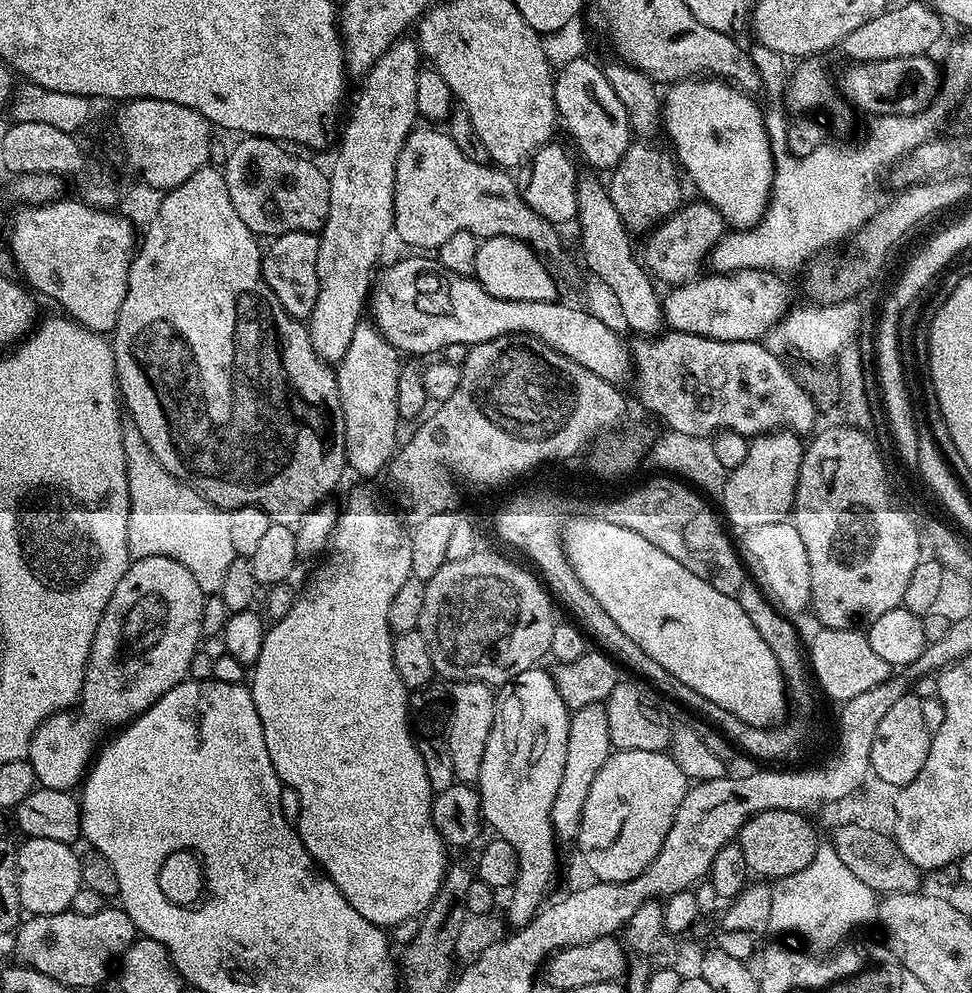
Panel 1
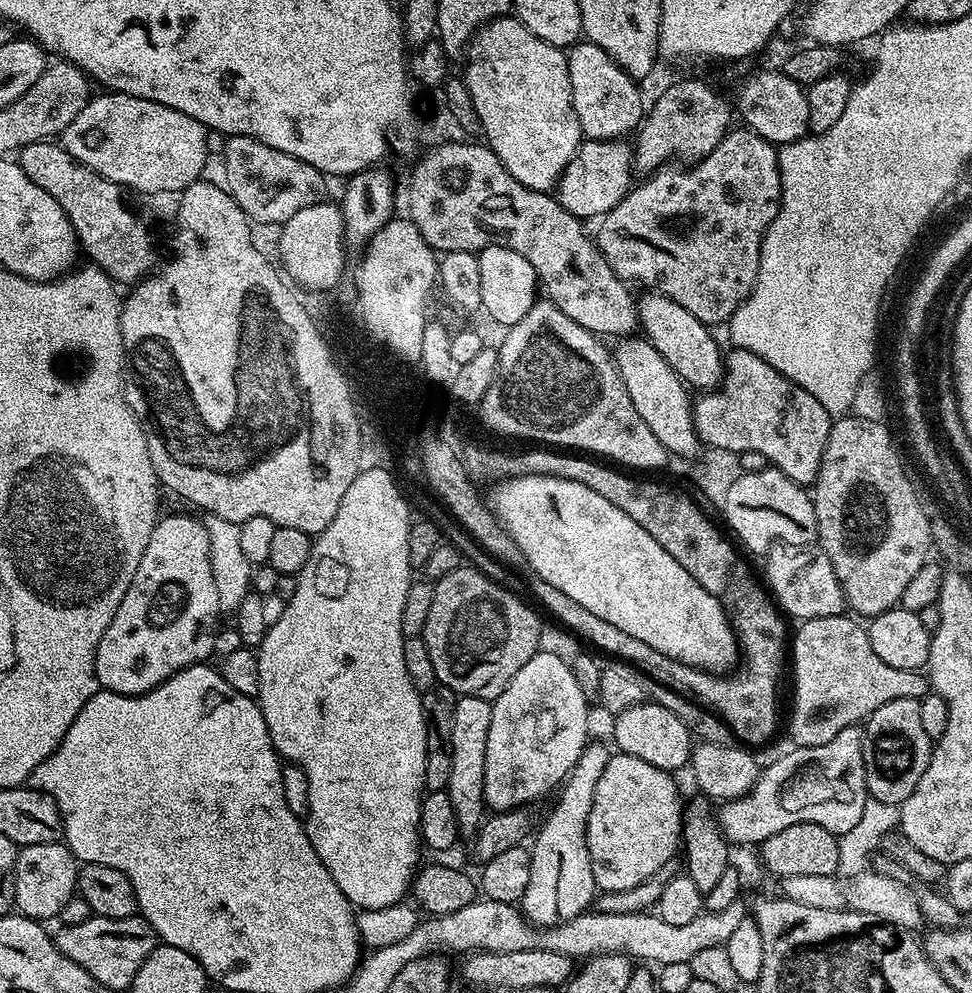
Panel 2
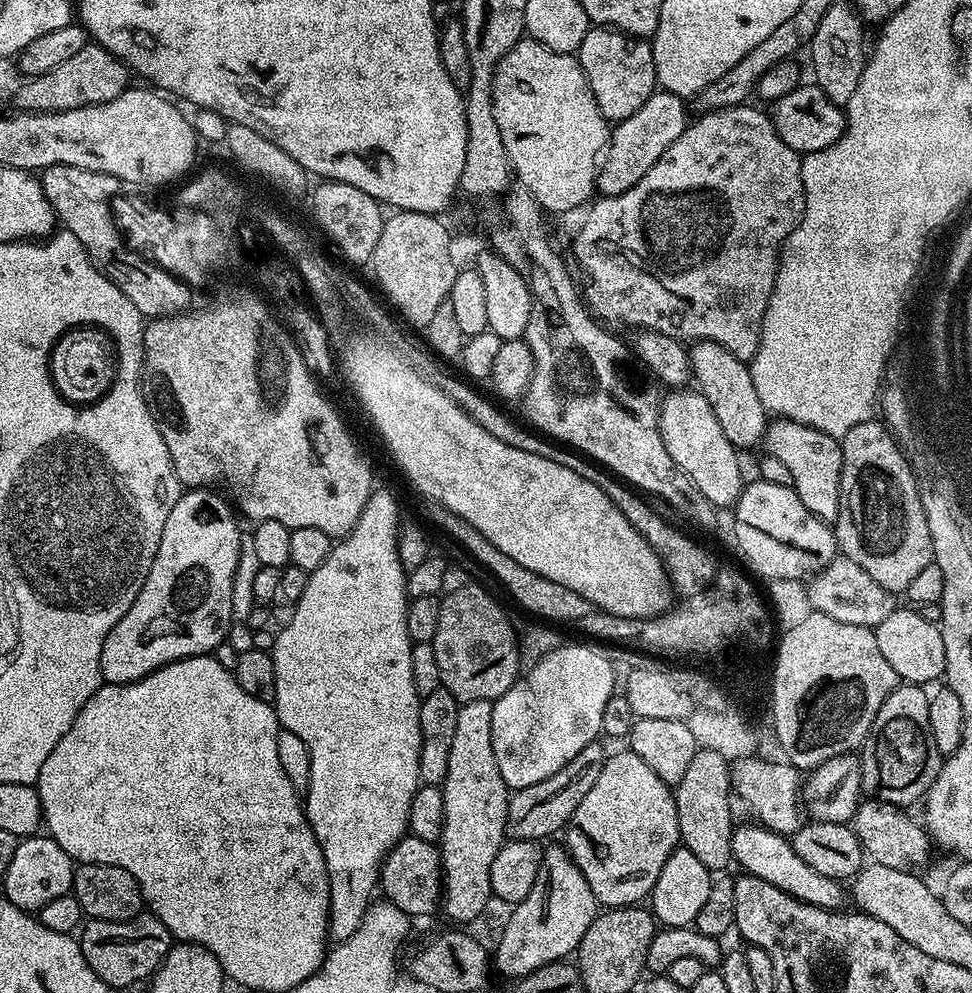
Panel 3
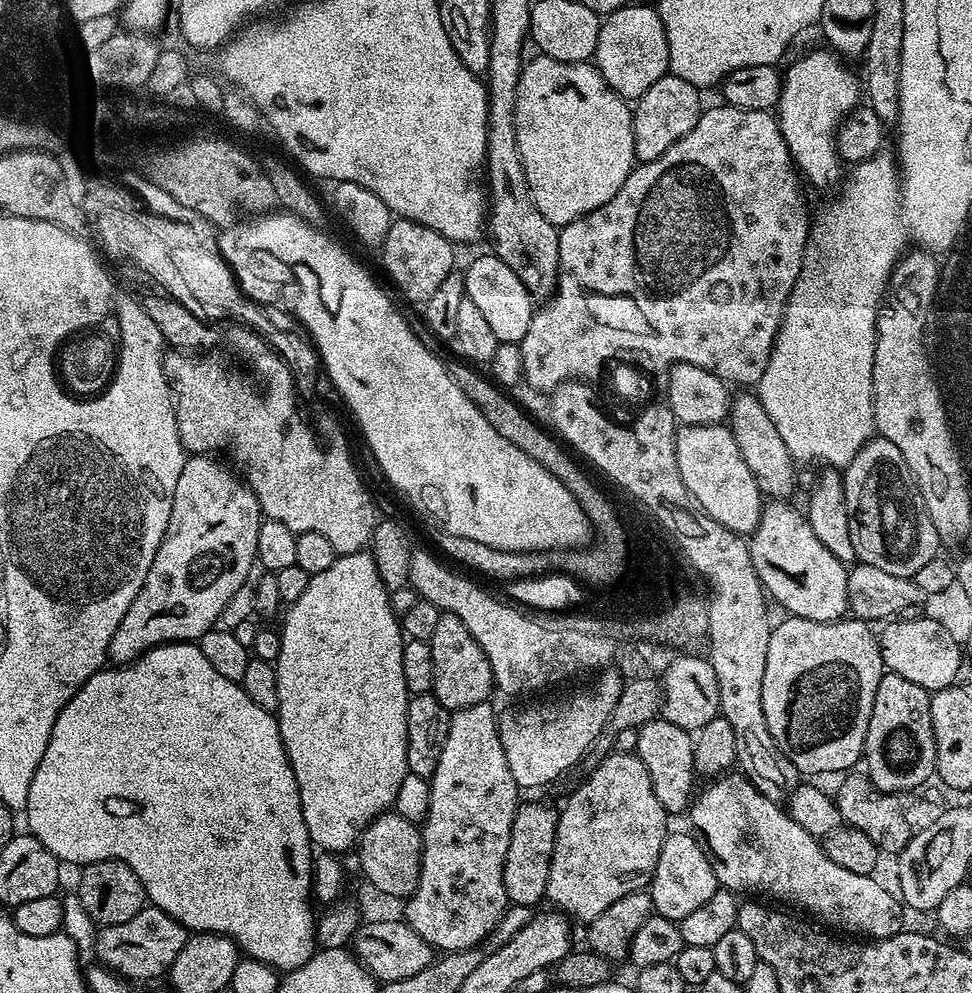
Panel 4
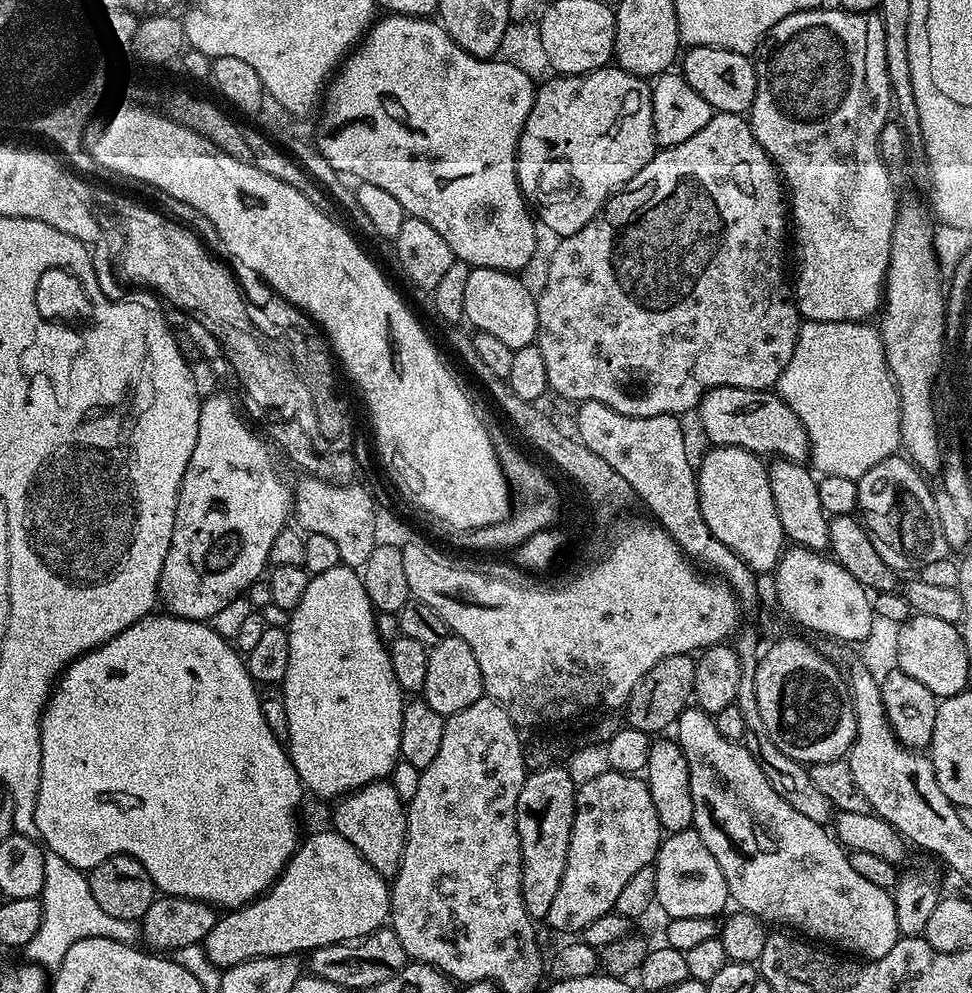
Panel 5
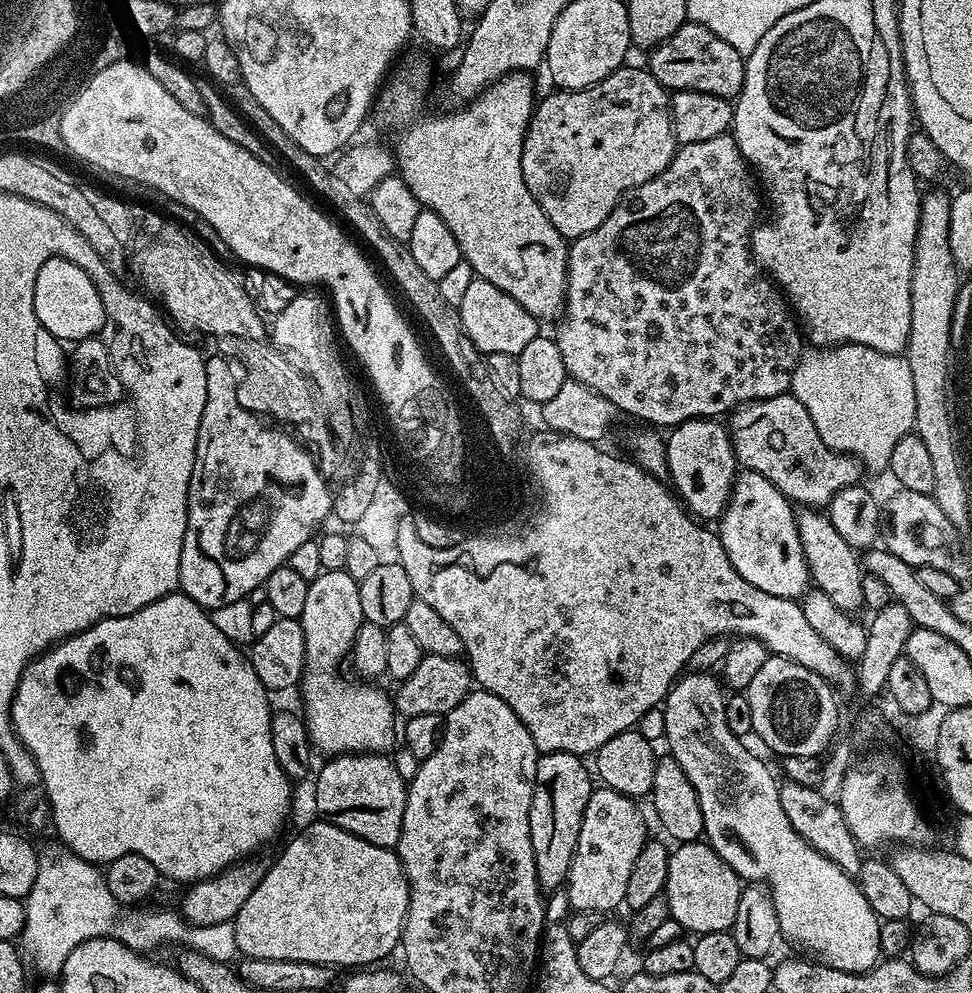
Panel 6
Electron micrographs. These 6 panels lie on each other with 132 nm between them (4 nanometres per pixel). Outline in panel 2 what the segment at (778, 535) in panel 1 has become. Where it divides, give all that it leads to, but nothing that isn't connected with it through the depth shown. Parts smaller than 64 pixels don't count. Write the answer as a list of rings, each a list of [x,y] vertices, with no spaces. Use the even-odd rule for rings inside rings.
[[[777,543],[768,549],[766,559],[768,559],[768,580],[767,587],[770,589],[771,595],[775,602],[789,617],[790,615],[796,619],[796,622],[805,620],[813,620],[814,618],[830,618],[831,616],[842,616],[846,612],[846,601],[844,599],[844,591],[838,582],[838,578],[834,574],[834,566],[830,562],[830,558],[826,558],[823,550],[815,550],[808,546],[797,546],[795,544]]]

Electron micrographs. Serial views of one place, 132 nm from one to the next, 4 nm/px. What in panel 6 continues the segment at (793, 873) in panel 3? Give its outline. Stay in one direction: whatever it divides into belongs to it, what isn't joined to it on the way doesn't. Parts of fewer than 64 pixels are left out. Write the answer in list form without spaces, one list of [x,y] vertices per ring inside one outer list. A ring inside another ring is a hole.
[[[689,671],[687,674],[681,675],[673,684],[672,689],[664,697],[662,705],[664,736],[668,739],[667,751],[678,762],[678,766],[682,766],[682,774],[686,774],[686,778],[690,778],[690,786],[694,786],[694,794],[698,794],[698,806],[702,806],[702,822],[704,823],[704,836],[707,843],[712,845],[712,848],[722,858],[722,862],[726,862],[726,866],[730,866],[736,871],[736,875],[740,877],[741,881],[755,882],[761,886],[766,885],[766,891],[771,896],[774,902],[774,910],[778,914],[781,937],[785,941],[788,939],[790,943],[805,948],[809,952],[805,952],[809,957],[815,958],[819,963],[830,966],[834,970],[869,972],[870,969],[876,967],[882,956],[880,950],[880,925],[882,921],[880,917],[874,914],[874,910],[870,910],[870,902],[866,902],[866,894],[862,894],[859,883],[853,877],[847,876],[838,866],[834,866],[834,862],[830,862],[830,858],[826,858],[818,850],[814,850],[814,846],[807,844],[798,834],[798,830],[794,830],[794,826],[790,826],[790,818],[786,818],[786,810],[782,810],[778,780],[772,777],[771,770],[744,745],[747,743],[741,737],[735,736],[730,730],[730,726],[726,726],[726,706],[724,705],[726,692],[721,681],[717,677],[716,680],[708,672]]]

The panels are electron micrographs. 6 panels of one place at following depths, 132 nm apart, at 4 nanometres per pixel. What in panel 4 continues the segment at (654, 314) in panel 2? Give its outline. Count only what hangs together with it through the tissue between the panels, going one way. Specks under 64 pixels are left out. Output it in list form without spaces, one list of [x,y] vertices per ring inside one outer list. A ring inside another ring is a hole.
[[[737,395],[732,401],[730,427],[734,434],[734,442],[738,442],[738,450],[742,450],[742,458],[746,466],[750,466],[750,474],[754,474],[754,482],[758,482],[761,493],[776,502],[784,502],[788,495],[798,488],[798,468],[792,459],[790,450],[786,450],[786,442],[778,434],[770,414],[766,414],[766,406],[762,406],[759,395]]]

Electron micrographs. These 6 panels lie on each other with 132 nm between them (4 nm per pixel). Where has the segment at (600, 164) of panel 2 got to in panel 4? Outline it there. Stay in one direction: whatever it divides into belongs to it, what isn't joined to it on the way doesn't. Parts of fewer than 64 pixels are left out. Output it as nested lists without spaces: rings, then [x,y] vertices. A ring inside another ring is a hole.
[[[669,74],[658,78],[658,82],[654,82],[654,86],[650,86],[650,90],[646,90],[646,94],[642,94],[639,100],[635,101],[632,108],[632,125],[637,161],[653,160],[666,154],[666,150],[670,150],[670,146],[674,146],[678,138],[694,130],[702,111],[700,96],[702,96],[701,89]]]

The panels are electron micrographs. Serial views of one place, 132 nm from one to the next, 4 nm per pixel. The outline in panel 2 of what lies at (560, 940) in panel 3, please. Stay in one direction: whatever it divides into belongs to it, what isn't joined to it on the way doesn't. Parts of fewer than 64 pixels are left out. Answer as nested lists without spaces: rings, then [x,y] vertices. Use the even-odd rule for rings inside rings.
[[[589,742],[584,747],[582,758],[578,758],[574,770],[559,789],[560,797],[557,798],[552,813],[543,817],[542,823],[531,841],[530,886],[526,886],[526,894],[520,899],[519,907],[522,909],[524,917],[531,924],[535,924],[537,928],[553,928],[564,922],[570,922],[593,907],[598,889],[588,849],[588,819],[590,818],[590,806],[594,806],[594,786],[598,786],[598,778],[602,778],[602,770],[606,770],[609,755],[610,749],[604,744]]]

